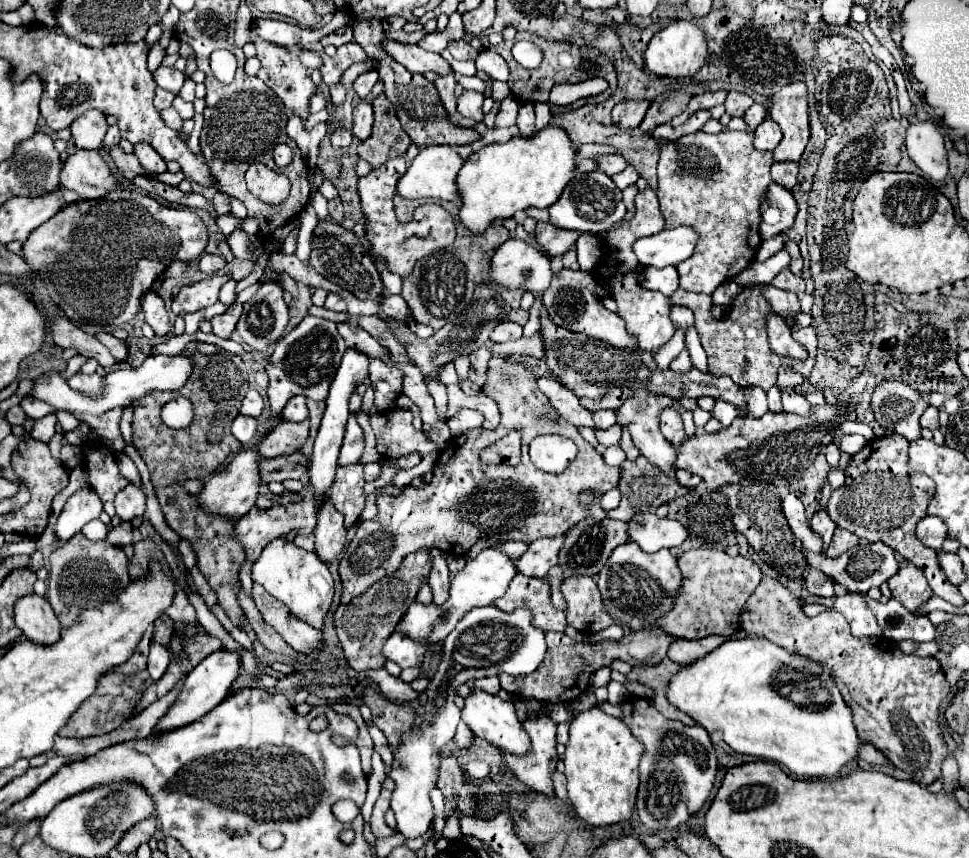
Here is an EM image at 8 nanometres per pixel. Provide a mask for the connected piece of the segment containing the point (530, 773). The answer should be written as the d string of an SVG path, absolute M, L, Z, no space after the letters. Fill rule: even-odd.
M532 716L526 718L522 722L522 728L526 730L526 734L530 736L532 748L528 754L524 756L516 756L512 752L500 750L502 754L502 762L504 766L526 786L530 786L534 792L544 794L548 798L554 798L554 784L552 784L552 772L556 770L556 762L558 762L558 752L556 752L556 731L557 724L549 716Z

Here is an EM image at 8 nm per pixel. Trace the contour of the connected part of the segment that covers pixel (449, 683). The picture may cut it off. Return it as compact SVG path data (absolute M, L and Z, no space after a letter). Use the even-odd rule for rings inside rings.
M496 606L472 608L464 618L458 620L456 628L444 640L444 660L438 666L438 672L432 676L432 684L426 690L426 712L422 722L412 730L400 736L398 748L394 752L394 762L388 772L388 778L396 782L396 788L390 798L390 808L396 814L398 830L406 838L424 836L434 820L434 808L430 802L430 790L436 788L440 752L444 744L454 738L456 726L460 722L460 710L454 706L456 688L468 680L478 680L486 676L496 676L508 672L514 676L530 674L544 660L546 642L544 634L538 628L532 628L528 610L518 608L516 612L500 612Z

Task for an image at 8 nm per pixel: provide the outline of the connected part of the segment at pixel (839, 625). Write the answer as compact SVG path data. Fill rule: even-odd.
M764 576L758 588L748 598L748 604L740 616L740 626L744 632L752 636L764 636L794 654L802 654L816 660L824 668L824 672L832 676L832 680L842 692L844 702L850 706L854 714L854 726L858 730L858 738L866 744L872 744L896 768L910 774L910 778L916 784L928 786L940 778L940 768L944 758L948 756L948 748L938 726L938 706L950 694L950 684L936 658L920 658L914 654L904 654L900 652L896 642L884 636L868 638L868 640L854 638L850 634L850 628L844 616L840 616L840 612L834 612L834 610L822 612L816 618L808 618L802 612L800 598L772 576Z

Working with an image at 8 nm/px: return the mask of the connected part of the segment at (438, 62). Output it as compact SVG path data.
M384 38L382 48L388 56L392 56L402 66L406 66L410 72L418 72L418 74L426 74L430 70L436 74L452 72L452 66L440 54L428 52L418 44L400 44L396 40Z

